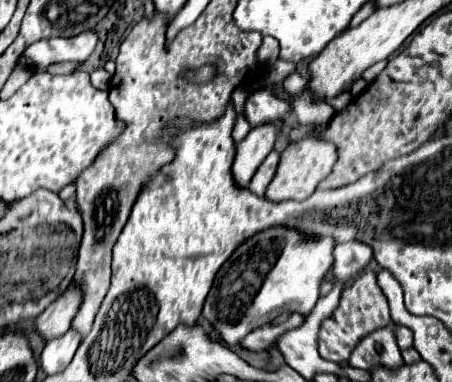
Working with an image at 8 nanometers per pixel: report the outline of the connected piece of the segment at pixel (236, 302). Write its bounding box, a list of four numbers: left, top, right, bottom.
[202,227,334,345]

